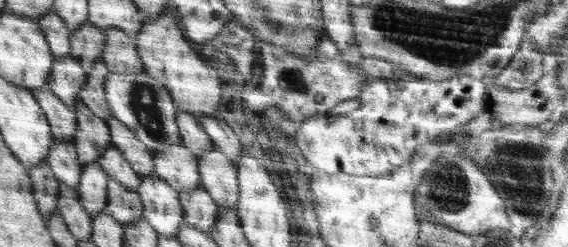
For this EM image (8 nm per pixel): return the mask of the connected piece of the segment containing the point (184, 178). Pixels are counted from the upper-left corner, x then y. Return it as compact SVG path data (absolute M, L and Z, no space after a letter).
M174 144L151 153L154 174L168 182L178 193L194 191L201 185L196 156L186 146Z

